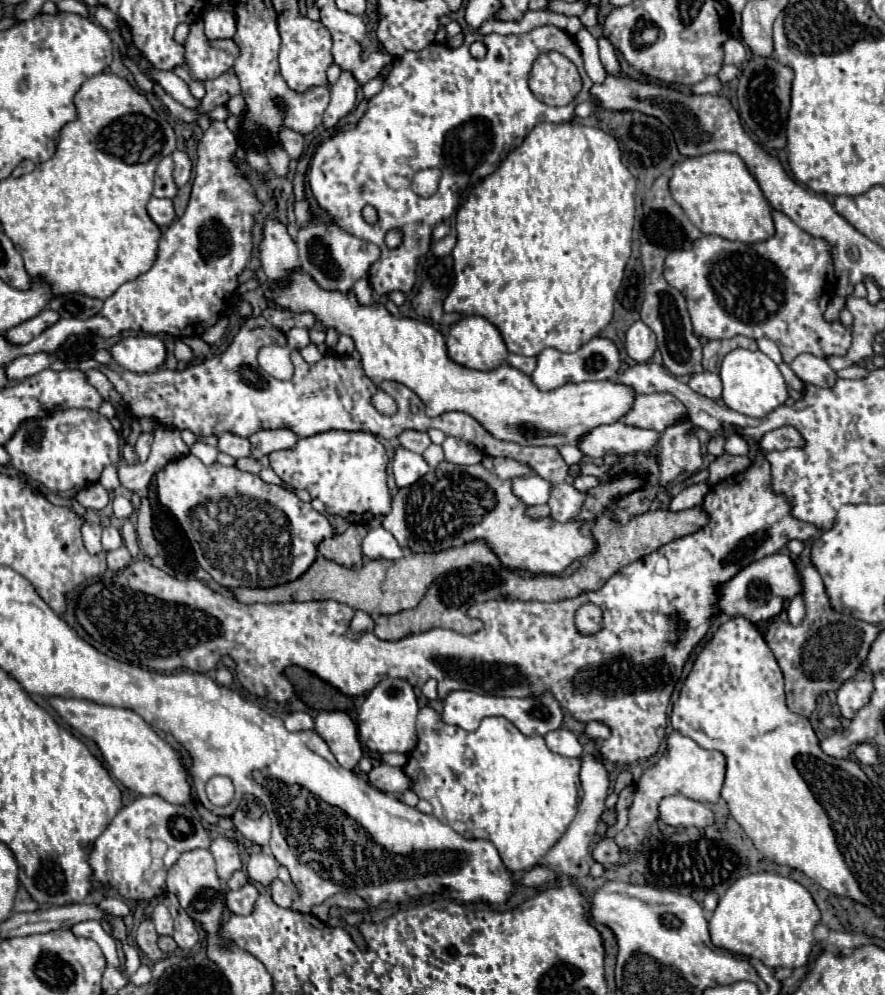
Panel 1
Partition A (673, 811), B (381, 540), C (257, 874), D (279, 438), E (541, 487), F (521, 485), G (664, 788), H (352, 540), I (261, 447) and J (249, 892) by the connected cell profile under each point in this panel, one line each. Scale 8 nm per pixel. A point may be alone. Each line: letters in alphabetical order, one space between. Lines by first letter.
A
B
C
D I
E F
G
H
J

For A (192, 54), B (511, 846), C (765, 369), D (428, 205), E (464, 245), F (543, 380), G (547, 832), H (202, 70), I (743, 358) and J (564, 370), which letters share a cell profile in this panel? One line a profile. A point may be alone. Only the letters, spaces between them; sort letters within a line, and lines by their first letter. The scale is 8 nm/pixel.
A H
B G
C I
D
E
F J

